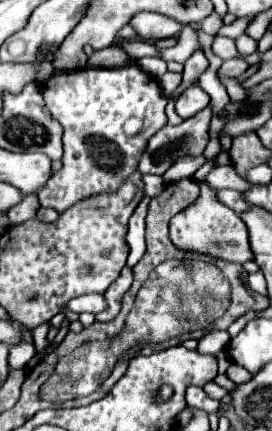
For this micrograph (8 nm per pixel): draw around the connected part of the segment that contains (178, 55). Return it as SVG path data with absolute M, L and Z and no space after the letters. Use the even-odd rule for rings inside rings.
M185 26L183 32L177 36L177 44L171 46L171 48L161 50L161 54L163 54L163 60L185 62L197 50L201 50L201 44L197 40L197 32L191 26Z

